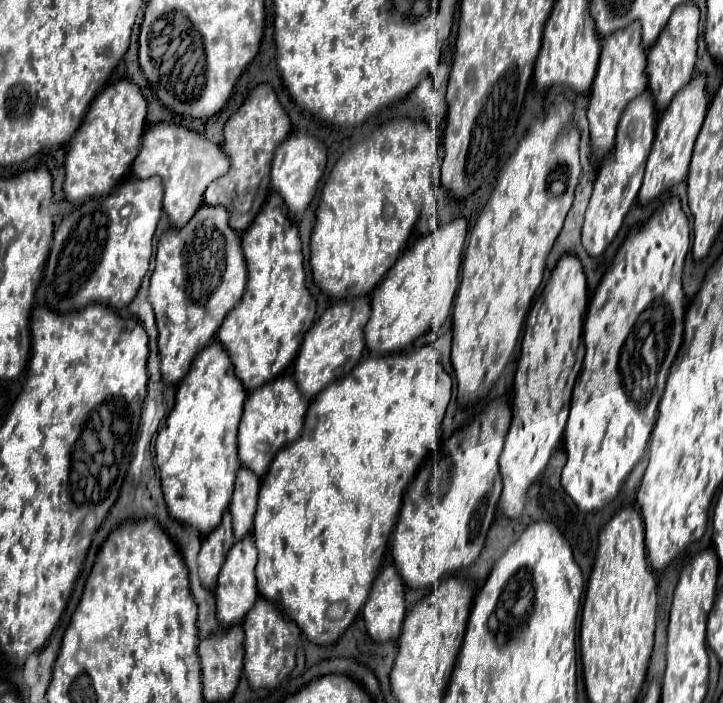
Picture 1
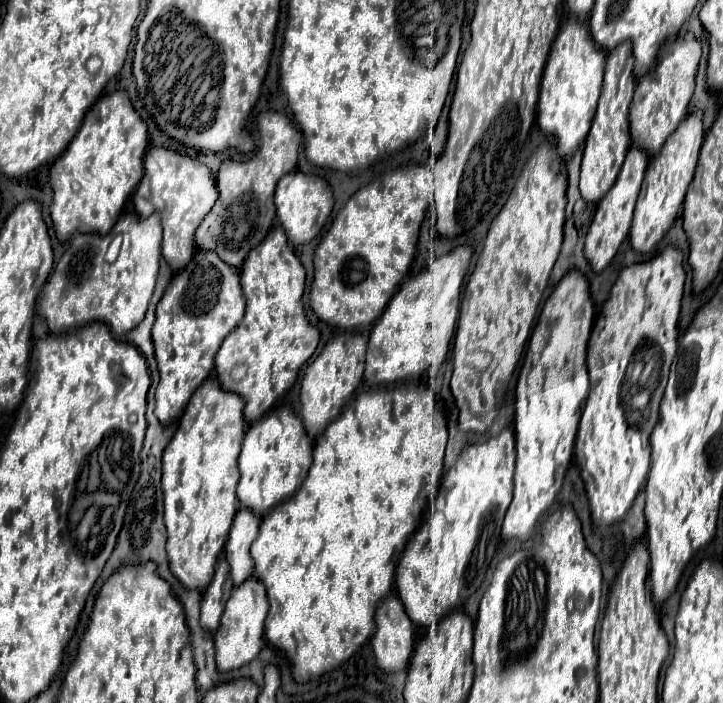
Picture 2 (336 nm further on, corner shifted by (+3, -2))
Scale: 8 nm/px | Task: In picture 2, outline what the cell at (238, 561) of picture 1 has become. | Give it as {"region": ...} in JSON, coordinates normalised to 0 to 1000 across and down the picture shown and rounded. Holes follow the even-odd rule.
{"region":[[[344,821],[333,832],[328,832],[311,861],[311,869],[306,875],[306,889],[295,903],[297,912],[297,937],[300,937],[300,952],[303,954],[320,954],[331,952],[342,943],[347,943],[355,929],[361,926],[367,909],[364,909],[364,883],[372,869],[367,835],[358,824]]]}

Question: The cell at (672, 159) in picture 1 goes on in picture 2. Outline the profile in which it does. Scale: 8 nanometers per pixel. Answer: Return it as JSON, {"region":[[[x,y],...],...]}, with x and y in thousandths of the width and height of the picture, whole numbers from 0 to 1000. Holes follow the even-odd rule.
{"region":[[[970,158],[953,161],[942,181],[936,181],[936,186],[931,186],[931,192],[925,192],[925,198],[920,201],[920,209],[911,215],[909,223],[900,226],[892,255],[889,255],[889,266],[878,292],[878,306],[876,306],[876,320],[873,320],[873,349],[878,357],[884,360],[895,360],[900,357],[920,334],[920,329],[925,326],[925,320],[931,317],[945,280],[950,275],[950,266],[959,255],[961,246],[961,235],[964,235],[964,220],[972,203],[972,178],[970,178]]]}

